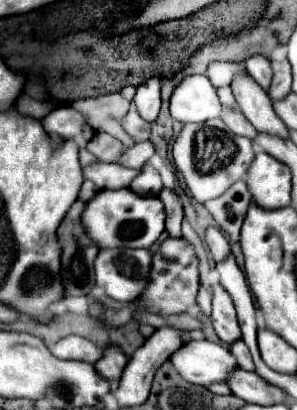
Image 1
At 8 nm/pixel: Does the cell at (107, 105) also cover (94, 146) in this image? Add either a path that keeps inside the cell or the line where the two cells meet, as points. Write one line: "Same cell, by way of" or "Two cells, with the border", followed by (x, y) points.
Two cells, with the border (94, 133), (104, 132), (110, 134), (112, 135), (112, 137), (116, 137), (116, 139), (119, 139), (127, 148)

